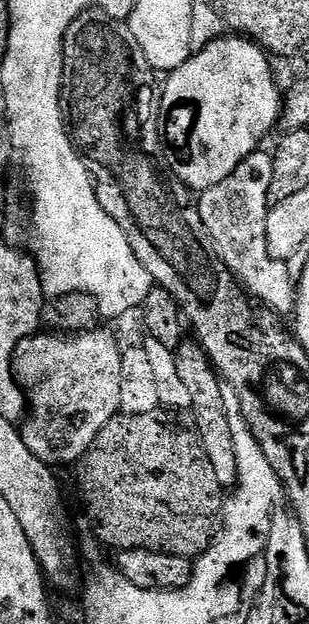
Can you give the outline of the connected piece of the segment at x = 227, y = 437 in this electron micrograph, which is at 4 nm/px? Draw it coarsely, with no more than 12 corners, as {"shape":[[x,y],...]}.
{"shape":[[195,340],[175,351],[190,415],[218,484],[241,481],[222,381]]}

